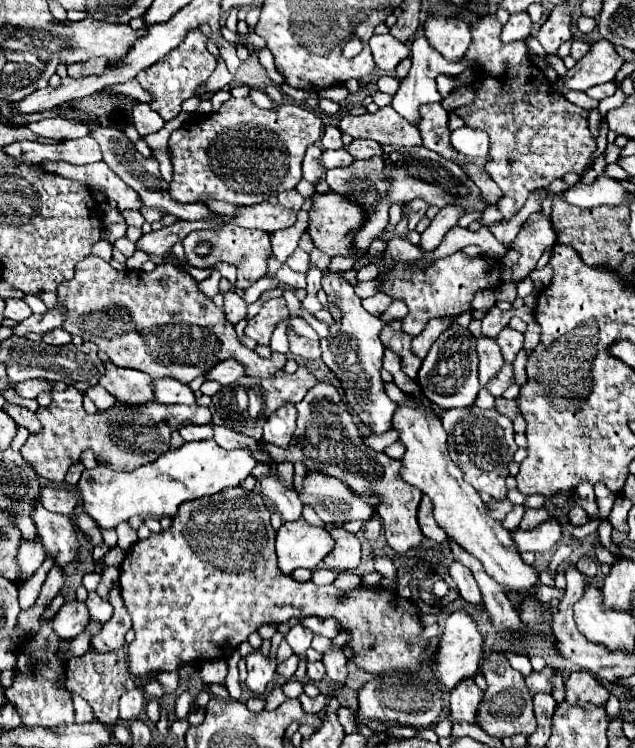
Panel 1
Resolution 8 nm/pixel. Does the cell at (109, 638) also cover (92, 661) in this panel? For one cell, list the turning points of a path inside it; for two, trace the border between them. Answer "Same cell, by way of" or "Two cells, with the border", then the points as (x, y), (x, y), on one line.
Two cells, with the border (91, 648), (94, 648), (99, 652), (110, 652), (111, 650), (126, 648)

